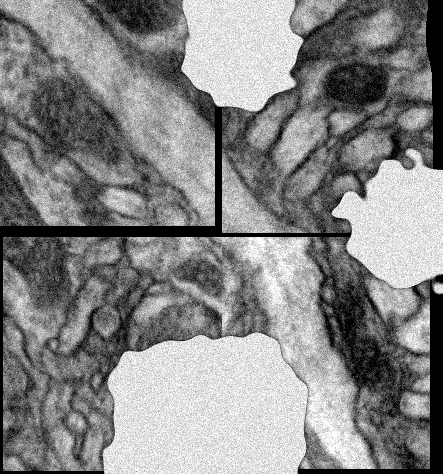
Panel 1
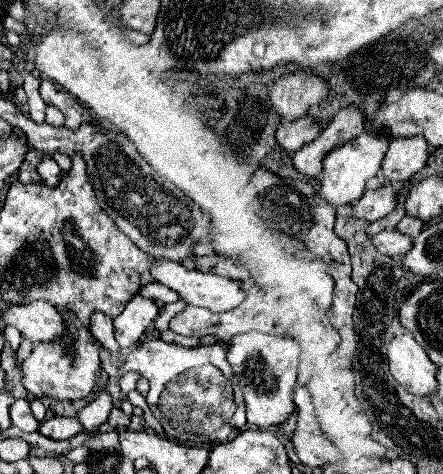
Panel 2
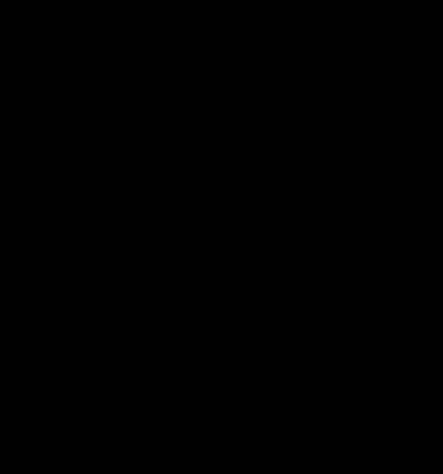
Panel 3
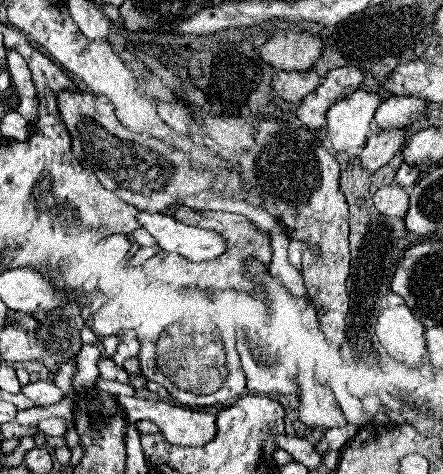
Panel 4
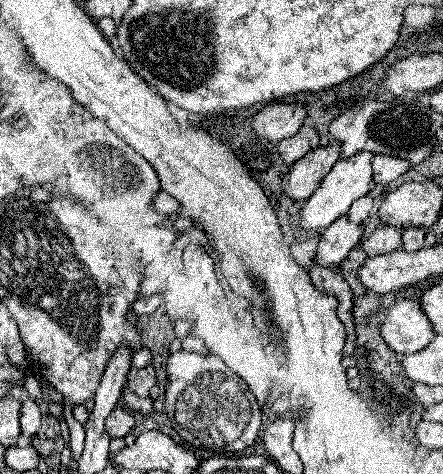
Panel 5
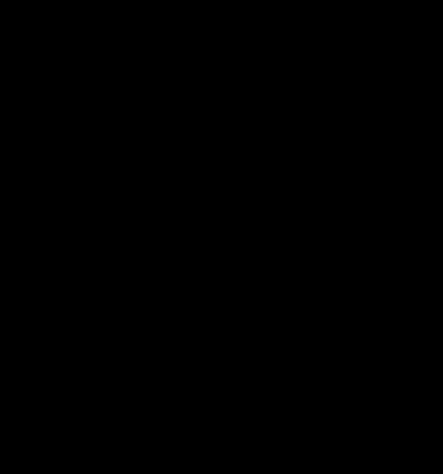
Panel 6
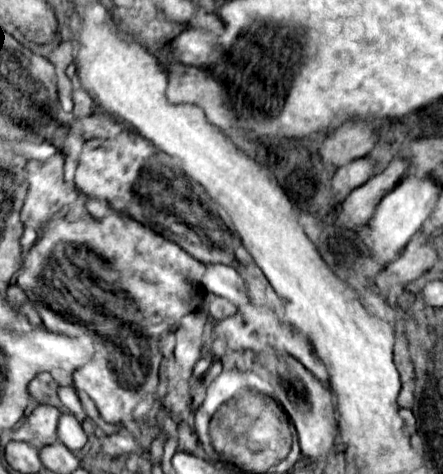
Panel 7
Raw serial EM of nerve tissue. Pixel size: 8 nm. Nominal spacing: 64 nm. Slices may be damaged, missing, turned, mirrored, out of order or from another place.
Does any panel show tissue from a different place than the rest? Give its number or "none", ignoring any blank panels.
none

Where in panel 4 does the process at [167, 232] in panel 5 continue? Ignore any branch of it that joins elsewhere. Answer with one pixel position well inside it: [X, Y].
[203, 245]

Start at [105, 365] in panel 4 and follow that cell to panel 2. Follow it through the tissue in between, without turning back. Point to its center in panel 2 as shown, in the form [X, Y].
[117, 417]

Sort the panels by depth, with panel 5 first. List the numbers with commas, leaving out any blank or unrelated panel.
5, 1, 7, 2, 4

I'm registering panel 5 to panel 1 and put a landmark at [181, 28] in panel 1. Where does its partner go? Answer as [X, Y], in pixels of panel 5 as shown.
[227, 79]

